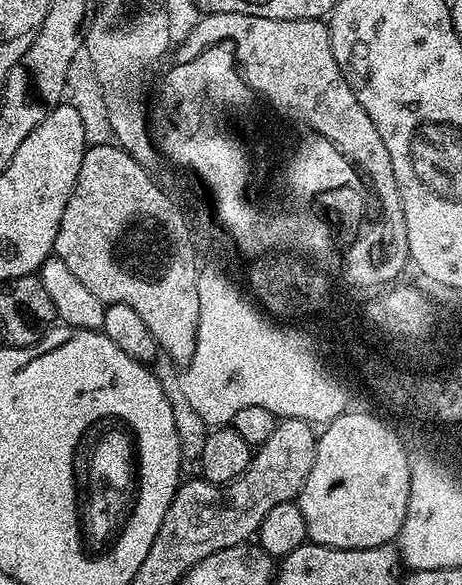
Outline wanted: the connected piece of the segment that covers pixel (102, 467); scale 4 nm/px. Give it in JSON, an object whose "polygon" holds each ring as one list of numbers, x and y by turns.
{"polygon":[[95,414,95,418,75,434,75,446,71,446,71,502,75,510,75,542,79,542,82,550,106,552,118,548,123,534,127,534,127,526,131,526,131,518,135,518,135,510,139,510,139,502,143,502,143,438,139,438,139,430,135,430,131,418,123,418,123,414]]}

